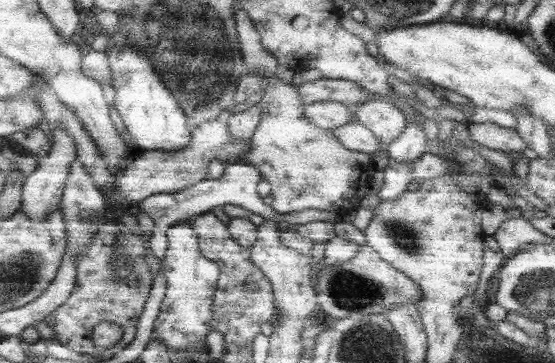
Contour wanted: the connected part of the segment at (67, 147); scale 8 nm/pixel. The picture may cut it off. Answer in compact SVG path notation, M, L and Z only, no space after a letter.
M55 127L53 131L55 137L53 150L51 150L49 157L39 160L38 167L28 174L24 186L24 199L21 211L25 211L37 222L61 210L64 190L67 186L72 166L78 158L75 137L68 133L65 127Z

